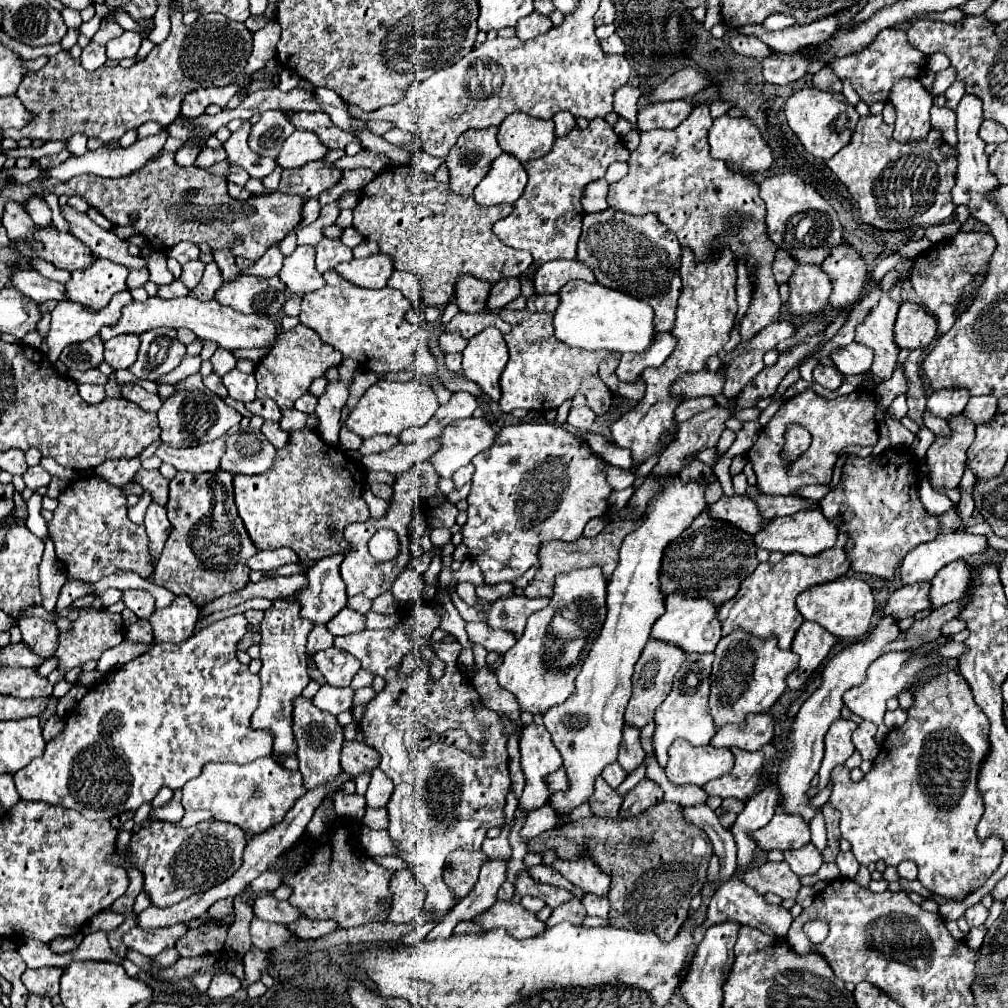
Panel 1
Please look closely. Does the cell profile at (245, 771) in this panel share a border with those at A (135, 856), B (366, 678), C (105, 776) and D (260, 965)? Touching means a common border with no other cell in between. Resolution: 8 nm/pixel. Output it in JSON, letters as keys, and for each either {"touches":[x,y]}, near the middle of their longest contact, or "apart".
{"A":{"touches":[232,824]},"B":"apart","C":{"touches":[223,762]},"D":"apart"}

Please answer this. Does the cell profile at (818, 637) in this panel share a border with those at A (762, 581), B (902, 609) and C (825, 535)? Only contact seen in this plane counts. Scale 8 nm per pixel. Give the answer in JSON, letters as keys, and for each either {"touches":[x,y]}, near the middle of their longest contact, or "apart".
{"A":{"touches":[794,634]},"B":"apart","C":"apart"}

